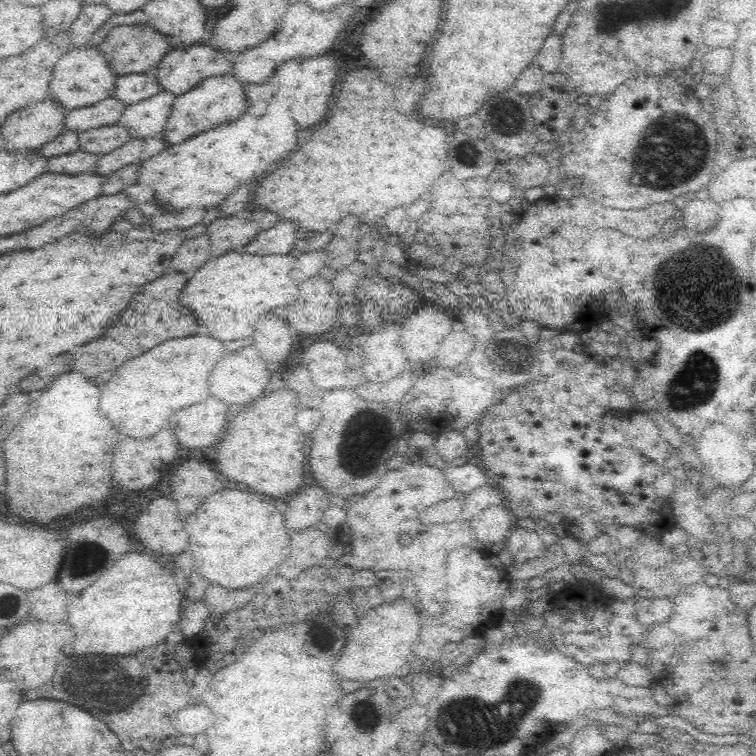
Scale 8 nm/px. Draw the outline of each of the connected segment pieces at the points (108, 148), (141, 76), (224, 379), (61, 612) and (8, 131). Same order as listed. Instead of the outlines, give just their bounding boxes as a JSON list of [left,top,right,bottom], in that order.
[[80,121,131,154],[114,70,163,106],[210,346,270,404],[28,584,68,622],[2,100,70,152]]

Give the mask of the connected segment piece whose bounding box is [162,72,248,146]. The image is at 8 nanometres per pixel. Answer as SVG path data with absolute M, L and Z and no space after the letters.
M234 72L220 74L220 76L208 76L196 88L177 96L162 136L169 146L178 144L190 138L192 134L212 128L220 122L236 120L240 112L244 112L246 108L248 108L248 96L244 94L244 84L236 80Z

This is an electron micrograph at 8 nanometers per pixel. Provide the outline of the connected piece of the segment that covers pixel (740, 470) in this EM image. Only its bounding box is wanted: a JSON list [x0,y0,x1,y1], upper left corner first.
[693,422,752,484]

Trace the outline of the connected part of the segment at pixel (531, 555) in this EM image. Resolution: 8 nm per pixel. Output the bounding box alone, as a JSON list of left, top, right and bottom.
[505,526,548,563]

